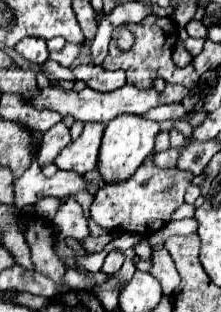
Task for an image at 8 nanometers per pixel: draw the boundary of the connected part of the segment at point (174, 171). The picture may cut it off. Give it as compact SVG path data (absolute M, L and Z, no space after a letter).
M147 156L143 166L125 184L103 186L97 192L91 204L91 218L107 230L119 228L139 236L151 236L157 230L161 230L169 222L173 210L183 204L183 194L191 180L191 172L179 168L159 168L153 164L151 156Z

